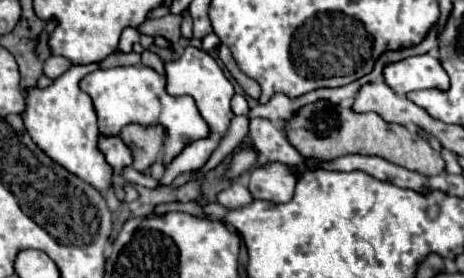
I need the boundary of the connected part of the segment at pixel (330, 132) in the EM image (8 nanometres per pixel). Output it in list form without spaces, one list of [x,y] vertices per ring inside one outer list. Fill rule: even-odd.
[[[317,101],[301,107],[285,123],[285,137],[303,157],[337,159],[349,153],[359,153],[383,157],[421,175],[439,175],[445,169],[443,157],[435,153],[421,135],[407,131],[403,125],[387,123],[377,113],[355,113],[353,109],[343,109],[329,101]]]

